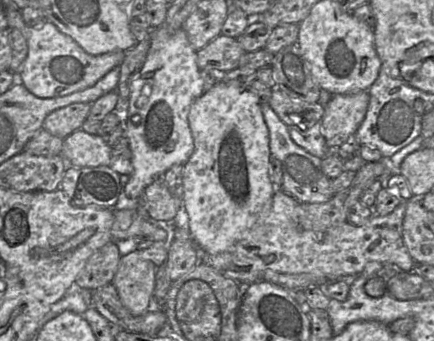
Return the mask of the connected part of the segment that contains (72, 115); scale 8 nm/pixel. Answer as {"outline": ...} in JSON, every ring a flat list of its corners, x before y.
{"outline":[[77,102,49,113,43,121,43,129,64,139,80,129,87,119,91,103]]}

